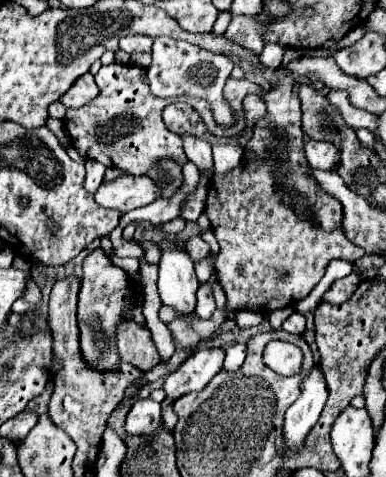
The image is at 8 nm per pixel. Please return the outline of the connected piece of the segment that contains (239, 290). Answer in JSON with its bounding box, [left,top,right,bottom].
[168,74,364,350]

